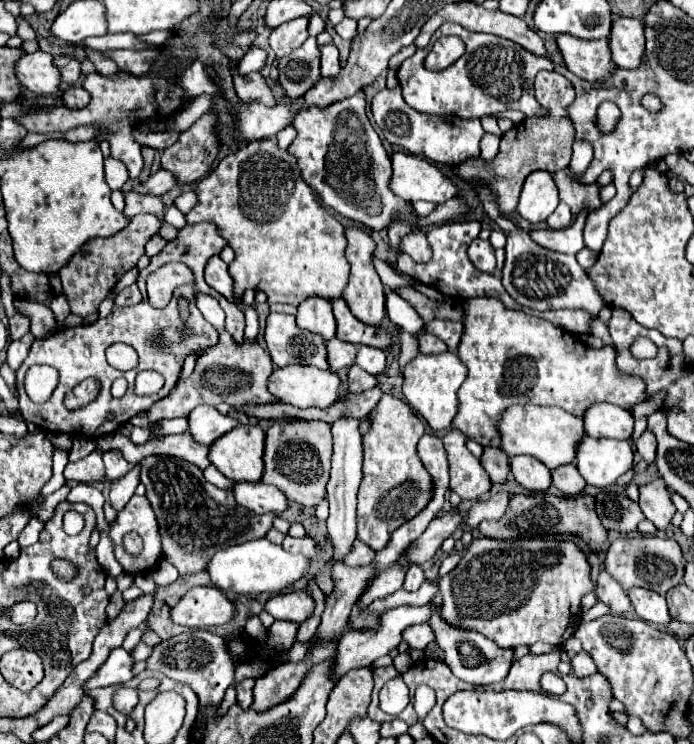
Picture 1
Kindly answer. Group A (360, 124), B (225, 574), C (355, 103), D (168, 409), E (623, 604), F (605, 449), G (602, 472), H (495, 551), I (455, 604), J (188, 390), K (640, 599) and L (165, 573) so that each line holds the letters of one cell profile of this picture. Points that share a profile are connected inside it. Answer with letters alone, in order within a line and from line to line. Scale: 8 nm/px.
A C
B
D J
E
F G
H I
K
L

